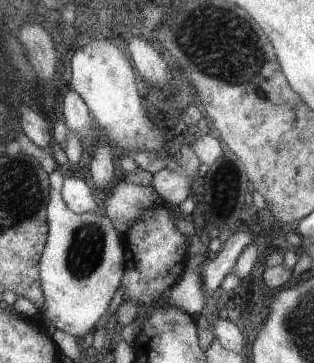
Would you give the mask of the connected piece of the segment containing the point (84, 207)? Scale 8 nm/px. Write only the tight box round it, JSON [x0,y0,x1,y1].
[61,174,99,214]

